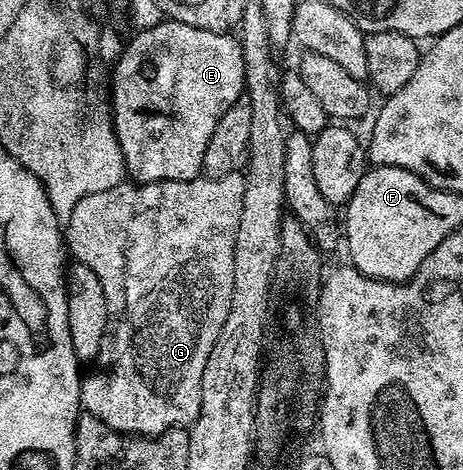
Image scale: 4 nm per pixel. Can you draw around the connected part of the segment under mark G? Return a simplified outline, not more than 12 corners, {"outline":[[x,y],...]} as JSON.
{"outline":[[245,176],[85,195],[65,248],[107,333],[82,408],[190,427]]}

